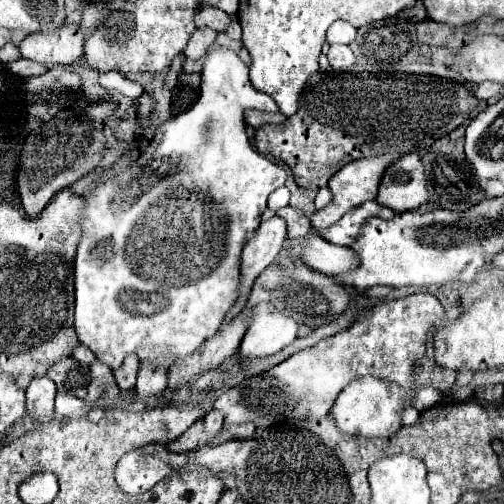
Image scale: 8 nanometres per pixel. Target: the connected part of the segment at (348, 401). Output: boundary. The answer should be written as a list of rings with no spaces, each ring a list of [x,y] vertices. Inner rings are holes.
[[[361,377],[351,381],[337,397],[331,407],[331,417],[337,423],[337,429],[345,435],[361,435],[361,437],[389,437],[397,433],[401,427],[401,411],[411,405],[405,401],[405,393],[387,381],[375,377]]]

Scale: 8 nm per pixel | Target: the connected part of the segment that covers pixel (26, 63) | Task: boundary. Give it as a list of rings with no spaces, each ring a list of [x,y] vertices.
[[[17,59],[17,61],[11,61],[7,63],[7,69],[19,77],[31,77],[31,75],[41,75],[47,71],[45,65],[41,63],[35,63],[35,61],[29,61],[29,59]]]

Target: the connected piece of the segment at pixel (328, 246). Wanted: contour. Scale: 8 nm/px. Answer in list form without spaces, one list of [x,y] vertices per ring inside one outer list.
[[[319,233],[301,239],[301,257],[311,269],[325,275],[341,275],[341,271],[353,271],[353,267],[357,267],[357,255],[353,255],[353,249],[337,247],[327,239],[321,239]]]

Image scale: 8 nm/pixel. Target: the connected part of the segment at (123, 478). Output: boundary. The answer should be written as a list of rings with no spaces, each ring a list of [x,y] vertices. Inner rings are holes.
[[[145,445],[127,453],[117,463],[115,479],[125,493],[139,495],[155,487],[173,471],[173,455],[165,449],[165,445]]]

